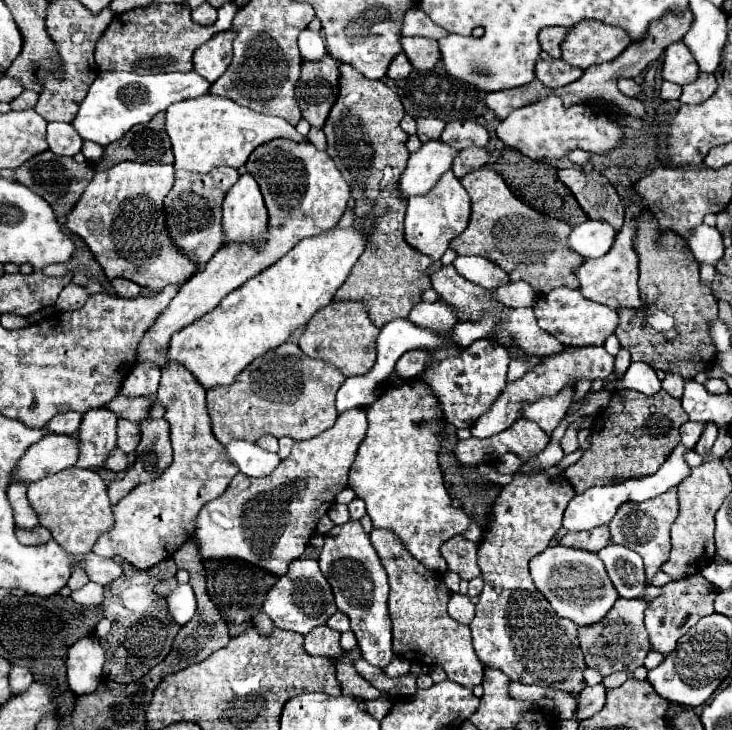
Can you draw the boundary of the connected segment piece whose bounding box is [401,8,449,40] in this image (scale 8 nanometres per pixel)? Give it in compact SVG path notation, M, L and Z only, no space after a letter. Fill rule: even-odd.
M411 8L405 14L401 32L403 36L423 36L423 38L433 38L433 40L441 40L443 36L449 34L445 28L437 26L421 8Z

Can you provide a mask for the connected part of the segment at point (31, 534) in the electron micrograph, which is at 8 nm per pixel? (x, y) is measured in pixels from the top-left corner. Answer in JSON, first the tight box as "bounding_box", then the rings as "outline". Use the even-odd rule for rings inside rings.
{"bounding_box":[15,526,51,544],"outline":[[[37,526],[33,530],[23,530],[23,528],[17,528],[15,530],[15,536],[19,538],[21,544],[43,544],[51,538],[51,532],[43,526]]]}

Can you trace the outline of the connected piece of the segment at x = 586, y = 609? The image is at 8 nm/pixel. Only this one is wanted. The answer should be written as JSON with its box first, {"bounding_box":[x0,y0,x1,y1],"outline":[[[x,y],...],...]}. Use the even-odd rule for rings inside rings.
{"bounding_box":[529,546,617,626],"outline":[[[549,546],[529,562],[531,578],[537,586],[537,590],[543,592],[543,596],[549,600],[551,608],[563,616],[573,620],[575,624],[589,626],[599,622],[609,608],[615,604],[617,590],[613,588],[603,562],[597,554],[579,550],[579,548],[567,548],[567,546]]]}

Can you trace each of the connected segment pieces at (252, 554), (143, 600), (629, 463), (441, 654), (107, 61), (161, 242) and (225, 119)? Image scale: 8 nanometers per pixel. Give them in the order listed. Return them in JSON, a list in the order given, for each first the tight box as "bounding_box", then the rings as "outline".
[{"bounding_box":[195,408,365,576],"outline":[[[353,408],[339,414],[335,426],[325,434],[295,442],[291,456],[285,458],[273,474],[265,478],[249,478],[237,473],[225,494],[205,504],[199,512],[195,538],[199,542],[201,556],[239,558],[277,576],[287,574],[289,564],[305,552],[319,518],[331,510],[335,496],[347,488],[347,474],[365,432],[365,410]]]},{"bounding_box":[101,560,179,684],"outline":[[[163,560],[161,564],[149,570],[137,570],[129,562],[119,562],[123,568],[123,576],[105,586],[105,600],[101,604],[103,614],[111,620],[111,630],[105,638],[101,638],[101,646],[105,648],[105,666],[103,676],[113,682],[131,684],[141,680],[153,666],[157,666],[171,652],[173,640],[179,632],[179,624],[167,610],[167,600],[155,594],[155,586],[161,580],[171,580],[177,572],[175,562]]]},{"bounding_box":[565,390,689,494],"outline":[[[617,390],[611,396],[609,406],[595,418],[591,448],[583,458],[565,470],[565,478],[571,482],[577,494],[593,486],[607,486],[613,482],[655,474],[669,452],[681,442],[679,428],[689,416],[681,408],[681,402],[669,396],[665,390],[655,396],[645,396],[637,390]]]},{"bounding_box":[369,530,483,690],"outline":[[[373,530],[369,534],[373,548],[377,550],[383,568],[389,576],[389,614],[393,620],[393,652],[409,662],[441,666],[447,678],[473,690],[483,680],[483,664],[477,660],[471,642],[471,630],[457,624],[447,614],[447,602],[451,598],[449,588],[443,584],[437,572],[431,572],[419,564],[407,548],[389,530]]]},{"bounding_box":[95,2,237,72],"outline":[[[229,2],[221,8],[219,20],[211,26],[201,26],[191,20],[191,8],[185,4],[159,4],[135,8],[117,14],[95,48],[95,62],[101,70],[127,72],[189,72],[193,70],[193,52],[217,32],[229,30],[237,4]]]},{"bounding_box":[67,162,199,292],"outline":[[[121,162],[107,172],[95,172],[95,178],[89,182],[81,200],[67,216],[67,228],[87,242],[87,246],[95,254],[97,262],[103,266],[109,280],[125,278],[137,282],[143,288],[149,288],[151,292],[159,292],[169,284],[181,286],[197,272],[199,262],[193,262],[189,256],[185,256],[185,252],[181,252],[171,242],[165,224],[163,200],[173,186],[173,172],[175,170],[171,164],[139,164],[139,162]]]},{"bounding_box":[167,94,307,174],"outline":[[[215,94],[171,104],[167,108],[167,134],[171,138],[175,152],[175,170],[193,170],[203,174],[219,166],[243,166],[257,146],[273,138],[289,138],[295,142],[307,140],[287,120],[253,112],[249,108],[235,104],[229,98]]]}]

